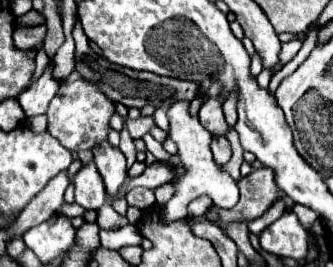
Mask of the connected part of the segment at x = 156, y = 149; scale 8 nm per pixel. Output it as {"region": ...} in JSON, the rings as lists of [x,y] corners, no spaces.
{"region":[[[146,133],[142,139],[144,139],[144,143],[146,143],[146,149],[148,149],[156,159],[160,159],[160,161],[164,161],[164,163],[168,163],[170,155],[162,149],[162,143],[158,143],[150,133]]]}

